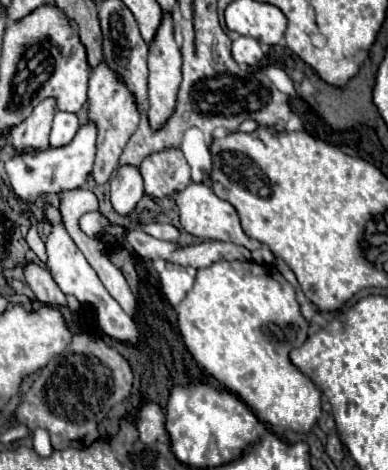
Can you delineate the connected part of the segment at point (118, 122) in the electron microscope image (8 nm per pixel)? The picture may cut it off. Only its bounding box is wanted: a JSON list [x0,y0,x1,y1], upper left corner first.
[88,61,140,183]

